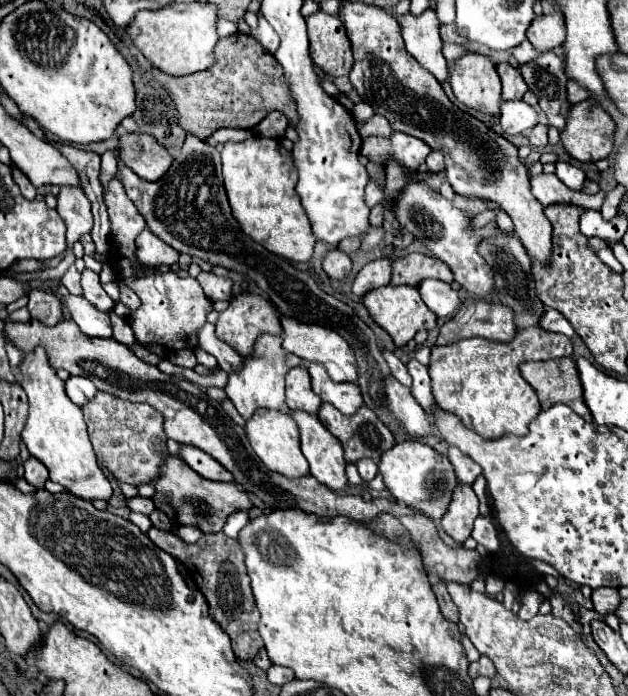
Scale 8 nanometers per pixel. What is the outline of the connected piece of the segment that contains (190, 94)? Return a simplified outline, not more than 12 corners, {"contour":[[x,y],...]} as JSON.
{"contour":[[254,37],[214,47],[206,71],[154,69],[180,127],[203,141],[270,111],[298,121],[282,65]]}

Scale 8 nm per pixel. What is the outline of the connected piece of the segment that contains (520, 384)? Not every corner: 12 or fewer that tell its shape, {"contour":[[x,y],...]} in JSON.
{"contour":[[538,327],[432,347],[434,397],[484,439],[540,413],[524,361],[570,355]]}

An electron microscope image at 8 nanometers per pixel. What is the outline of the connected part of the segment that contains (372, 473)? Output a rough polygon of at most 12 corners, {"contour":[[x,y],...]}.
{"contour":[[372,459],[356,463],[360,477],[366,483],[376,477],[378,467]]}

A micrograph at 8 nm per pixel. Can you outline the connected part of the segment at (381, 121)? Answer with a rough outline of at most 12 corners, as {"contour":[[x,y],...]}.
{"contour":[[372,115],[356,121],[362,139],[392,135],[386,117]]}

